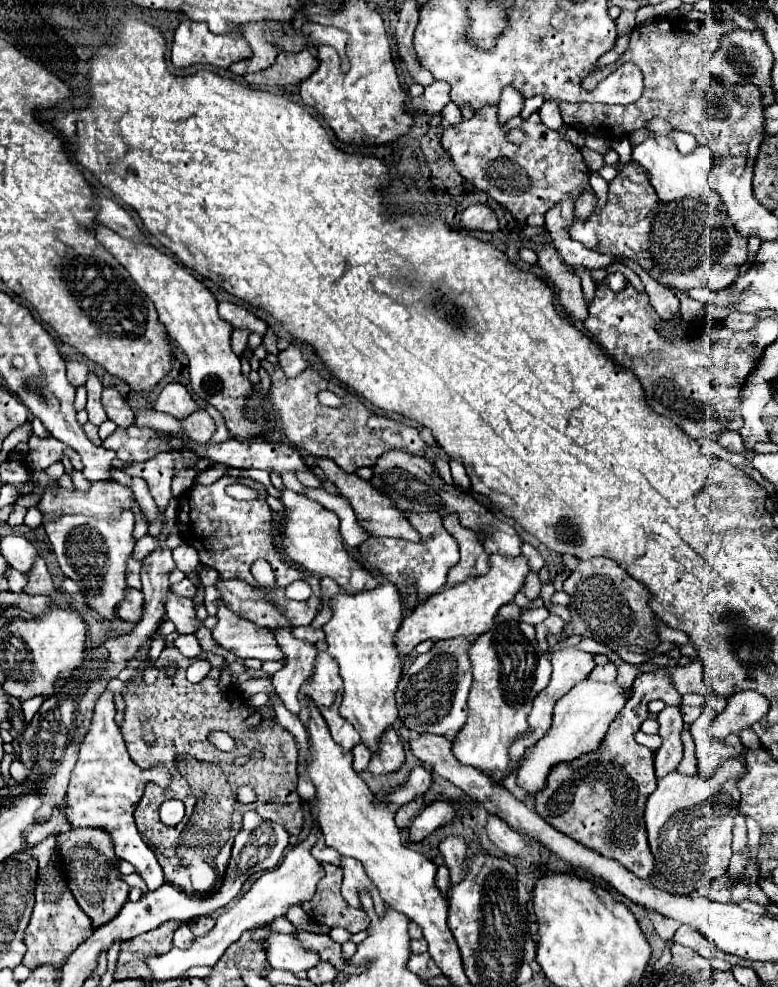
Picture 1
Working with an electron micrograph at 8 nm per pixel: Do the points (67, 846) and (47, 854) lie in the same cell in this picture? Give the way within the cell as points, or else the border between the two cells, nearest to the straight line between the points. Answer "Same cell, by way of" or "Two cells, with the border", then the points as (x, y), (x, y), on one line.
Two cells, with the border (56, 834), (57, 849), (68, 888), (70, 888), (70, 892), (73, 892), (80, 908), (90, 917), (92, 922)

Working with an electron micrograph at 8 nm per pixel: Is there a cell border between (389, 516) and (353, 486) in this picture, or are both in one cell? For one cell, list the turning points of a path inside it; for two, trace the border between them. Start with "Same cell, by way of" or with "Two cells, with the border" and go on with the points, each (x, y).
Same cell, by way of (369, 500)

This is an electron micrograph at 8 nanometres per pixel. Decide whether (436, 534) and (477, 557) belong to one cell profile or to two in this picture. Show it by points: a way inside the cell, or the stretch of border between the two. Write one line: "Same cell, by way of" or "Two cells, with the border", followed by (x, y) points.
Two cells, with the border (443, 517), (444, 527), (457, 540), (460, 555), (456, 567), (450, 570), (446, 585)

